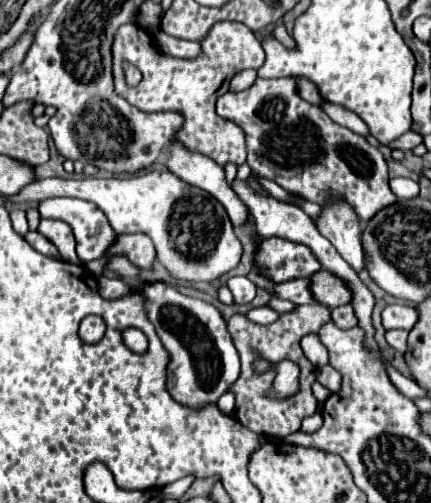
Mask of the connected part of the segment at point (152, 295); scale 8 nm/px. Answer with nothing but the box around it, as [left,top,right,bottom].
[137,283,241,407]

